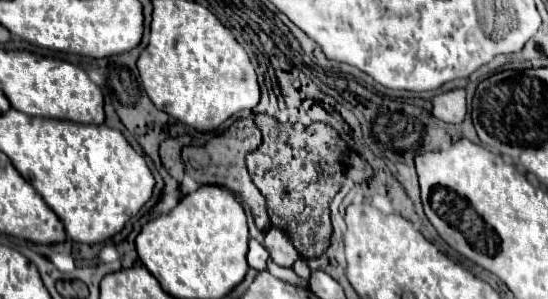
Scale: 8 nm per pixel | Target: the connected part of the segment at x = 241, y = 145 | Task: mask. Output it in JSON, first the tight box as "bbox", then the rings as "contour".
{"bbox":[183,118,271,230],"contour":[[[241,118],[241,120],[235,120],[223,134],[211,138],[205,146],[201,146],[201,148],[187,146],[183,150],[183,162],[185,162],[185,172],[195,182],[219,184],[219,186],[225,186],[227,190],[231,190],[233,194],[241,196],[247,202],[247,206],[251,208],[257,228],[267,230],[271,224],[269,224],[269,216],[267,216],[267,208],[265,208],[265,198],[261,196],[261,192],[257,190],[257,186],[249,178],[249,172],[245,166],[245,156],[249,152],[257,150],[259,146],[261,146],[261,130],[255,126],[253,118]]]}

